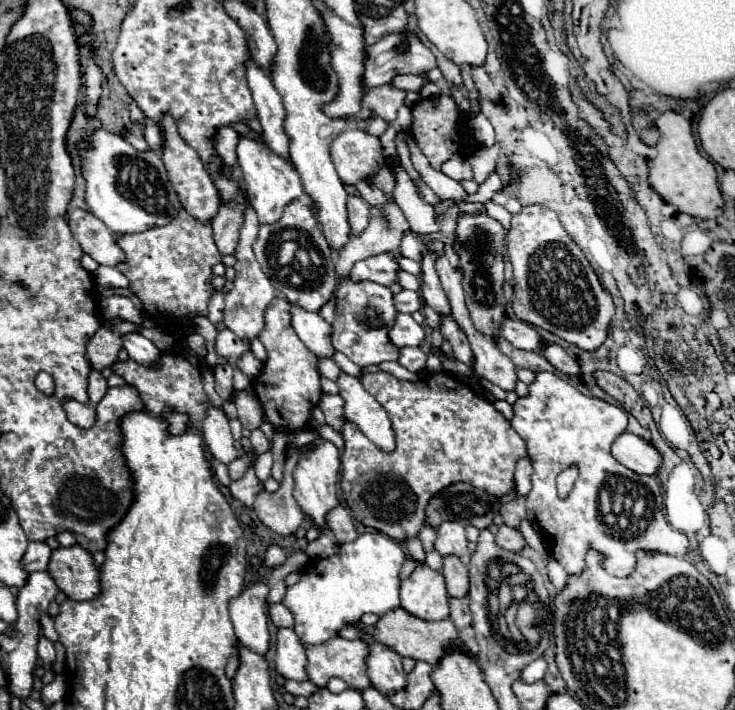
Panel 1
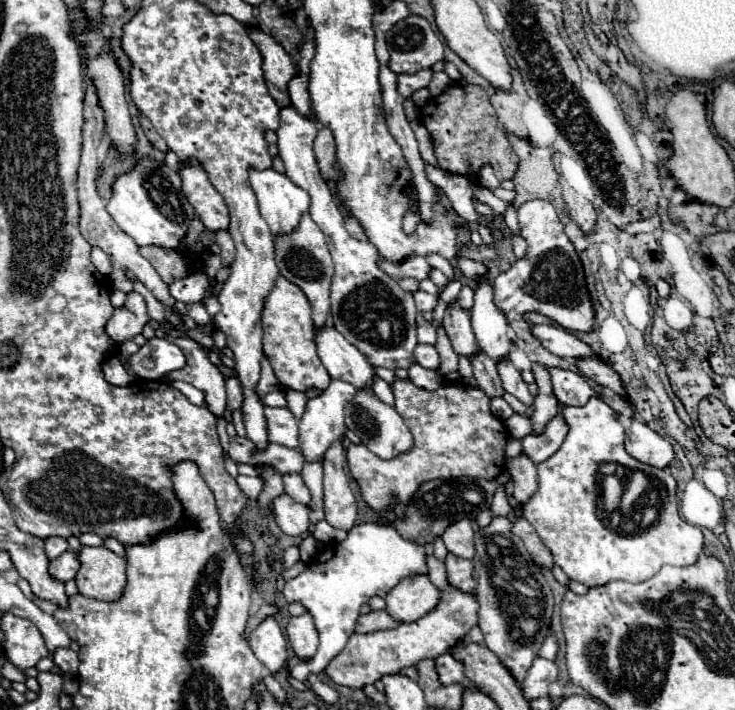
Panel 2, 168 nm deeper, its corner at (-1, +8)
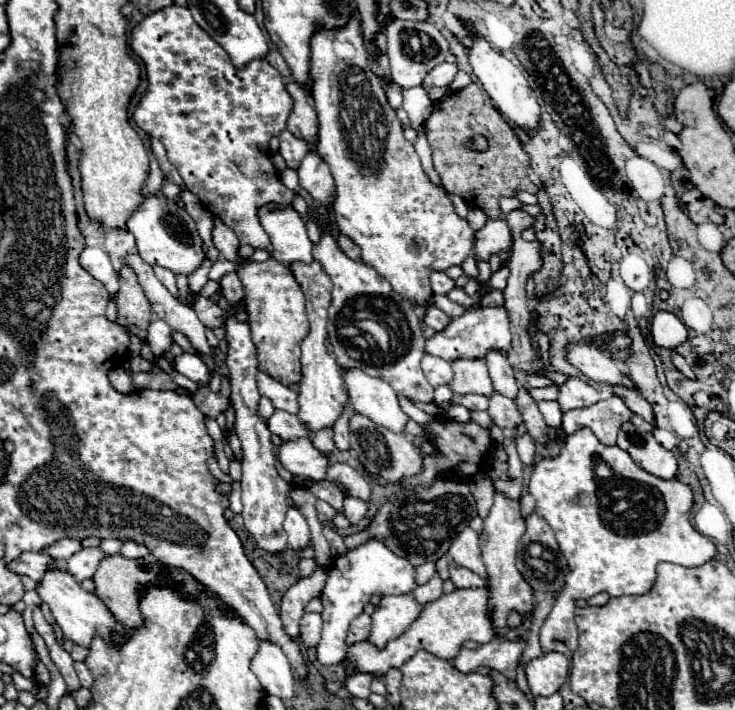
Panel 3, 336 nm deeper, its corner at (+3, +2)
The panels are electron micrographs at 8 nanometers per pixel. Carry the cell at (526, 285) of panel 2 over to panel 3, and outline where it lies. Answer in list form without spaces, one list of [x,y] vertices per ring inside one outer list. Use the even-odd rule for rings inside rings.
[[[504,305],[498,307],[472,307],[464,315],[450,319],[450,323],[438,331],[434,337],[426,339],[426,353],[442,357],[446,361],[452,359],[472,359],[472,357],[484,357],[488,349],[510,349],[510,321],[508,311]]]

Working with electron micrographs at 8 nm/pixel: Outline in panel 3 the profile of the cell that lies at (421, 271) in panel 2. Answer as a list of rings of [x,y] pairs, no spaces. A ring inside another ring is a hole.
[[[434,271],[434,273],[430,273],[430,285],[432,285],[432,291],[434,291],[434,293],[446,295],[446,293],[454,287],[454,281],[448,279],[446,273],[442,273],[442,271]]]

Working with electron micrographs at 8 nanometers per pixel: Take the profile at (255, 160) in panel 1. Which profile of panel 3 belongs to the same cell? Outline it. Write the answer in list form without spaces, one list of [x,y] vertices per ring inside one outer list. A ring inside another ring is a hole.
[[[266,203],[258,207],[258,219],[262,229],[268,233],[272,241],[276,261],[284,265],[290,265],[292,261],[304,261],[304,263],[312,261],[312,241],[308,239],[308,233],[306,233],[306,221],[292,205],[280,207],[280,203]]]

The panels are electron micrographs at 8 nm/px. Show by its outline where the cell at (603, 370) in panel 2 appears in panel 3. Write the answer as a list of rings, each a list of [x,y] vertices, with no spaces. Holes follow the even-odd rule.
[[[618,385],[618,387],[610,387],[614,395],[618,395],[636,415],[640,415],[644,421],[648,423],[654,423],[654,413],[652,413],[652,407],[648,401],[644,401],[636,389],[628,389],[624,385]]]

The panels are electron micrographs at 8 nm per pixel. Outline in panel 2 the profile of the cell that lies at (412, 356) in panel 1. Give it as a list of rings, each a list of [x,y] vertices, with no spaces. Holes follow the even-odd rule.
[[[418,345],[414,355],[416,355],[418,365],[422,365],[424,369],[436,371],[440,367],[440,357],[438,357],[438,351],[434,345]]]

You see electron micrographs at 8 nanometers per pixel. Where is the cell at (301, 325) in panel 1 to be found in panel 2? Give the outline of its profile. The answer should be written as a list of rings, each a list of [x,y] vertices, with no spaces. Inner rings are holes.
[[[334,327],[316,329],[316,345],[318,355],[332,379],[348,381],[360,391],[372,389],[372,381],[376,379],[374,367]]]

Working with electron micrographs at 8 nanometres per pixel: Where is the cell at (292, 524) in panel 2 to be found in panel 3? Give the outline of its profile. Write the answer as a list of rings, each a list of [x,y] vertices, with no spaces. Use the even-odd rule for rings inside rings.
[[[294,507],[288,509],[286,513],[286,521],[284,521],[284,531],[288,535],[288,547],[294,551],[304,549],[310,543],[310,529],[306,519],[302,517],[302,513]]]

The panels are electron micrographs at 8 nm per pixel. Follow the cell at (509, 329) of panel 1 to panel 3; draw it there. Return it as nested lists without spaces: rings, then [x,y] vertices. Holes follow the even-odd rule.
[[[574,343],[574,347],[566,347],[566,361],[580,369],[588,379],[594,379],[598,383],[604,385],[622,383],[624,377],[622,365],[586,343]]]

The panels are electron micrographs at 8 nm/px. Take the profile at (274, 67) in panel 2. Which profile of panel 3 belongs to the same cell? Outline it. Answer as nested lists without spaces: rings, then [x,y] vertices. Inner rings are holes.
[[[288,81],[286,91],[294,101],[294,107],[290,111],[286,129],[294,131],[294,135],[308,139],[310,145],[314,145],[316,143],[316,133],[318,133],[318,121],[316,121],[318,117],[316,117],[316,111],[312,107],[310,93],[304,89],[304,85],[300,85],[296,81]]]

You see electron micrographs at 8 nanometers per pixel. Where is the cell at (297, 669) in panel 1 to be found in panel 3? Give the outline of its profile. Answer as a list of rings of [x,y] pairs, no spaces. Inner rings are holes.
[[[306,613],[300,619],[300,641],[306,649],[316,647],[322,633],[322,617],[318,613]]]

